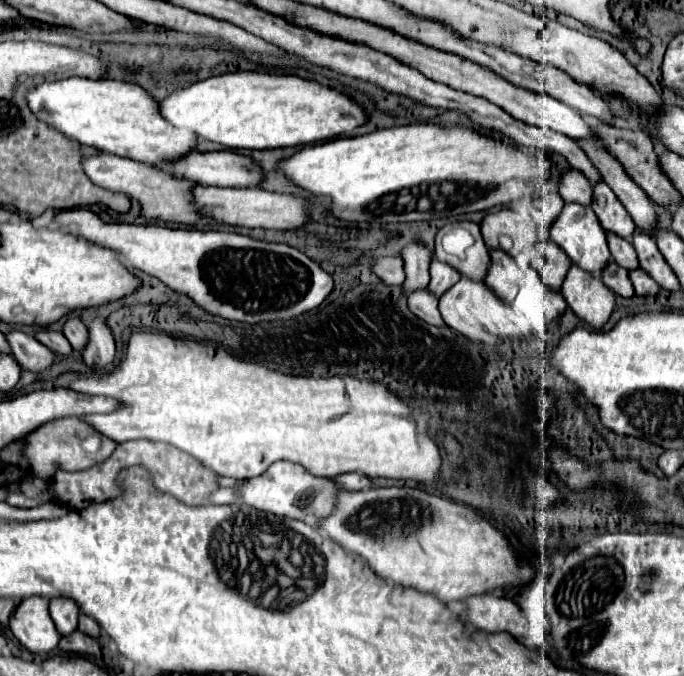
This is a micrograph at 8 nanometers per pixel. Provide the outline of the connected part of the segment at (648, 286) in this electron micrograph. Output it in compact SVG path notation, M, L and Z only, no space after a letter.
M641 268L629 272L629 278L631 278L633 286L635 286L637 296L657 296L657 292L659 292L657 282L653 282L651 276L647 272L643 272Z

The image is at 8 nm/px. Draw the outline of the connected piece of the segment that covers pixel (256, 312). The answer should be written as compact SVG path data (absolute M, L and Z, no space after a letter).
M63 210L55 216L59 226L79 224L79 236L115 250L125 258L127 266L133 266L141 272L147 272L159 278L169 288L189 296L197 306L207 310L209 314L217 314L221 318L239 320L247 324L271 322L271 320L289 320L301 316L313 308L319 308L323 300L333 292L333 278L303 252L287 246L287 244L267 244L261 240L251 240L241 234L221 232L221 230L173 230L157 224L105 224L97 214L89 210Z

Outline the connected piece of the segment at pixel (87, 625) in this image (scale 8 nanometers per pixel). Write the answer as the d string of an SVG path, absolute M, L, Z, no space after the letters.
M85 614L79 616L79 630L85 632L87 636L93 636L93 638L99 636L99 624L97 624L93 618L85 616Z

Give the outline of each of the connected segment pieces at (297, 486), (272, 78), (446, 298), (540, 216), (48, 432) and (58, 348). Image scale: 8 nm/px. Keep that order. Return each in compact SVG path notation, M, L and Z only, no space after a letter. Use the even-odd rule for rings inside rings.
M275 462L261 476L251 478L235 488L243 494L245 504L263 512L271 512L275 516L297 518L297 520L305 520L305 518L323 520L331 516L329 512L335 510L337 498L343 492L343 486L337 484L333 478L315 476L301 464L293 464L293 462Z
M229 72L195 82L159 102L161 116L175 126L197 132L199 138L235 150L291 148L325 142L363 126L369 118L361 104L349 96L299 76L265 72Z
M461 278L451 290L447 290L441 300L439 308L443 314L443 320L463 336L475 340L475 342L485 342L489 346L497 346L503 340L521 340L527 338L535 332L531 316L525 316L519 312L519 306L509 306L503 304L483 282L473 282L469 278Z
M545 194L541 200L537 200L537 228L539 228L539 240L549 242L549 230L557 216L561 214L565 202L559 194Z
M61 418L61 420L53 420L43 424L41 428L37 428L35 432L31 432L25 438L25 456L29 460L29 464L33 466L35 476L43 478L43 480L51 480L53 474L57 470L87 470L99 462L103 462L105 458L109 458L115 450L115 442L109 440L107 436L95 432L95 428L79 418ZM89 436L97 436L101 440L101 446L97 452L89 452L85 448L85 440Z
M41 330L41 332L37 332L37 334L35 334L35 338L37 338L41 344L45 344L51 352L55 352L55 354L59 354L59 356L69 356L69 354L73 352L73 348L71 348L69 340L67 340L61 332Z

